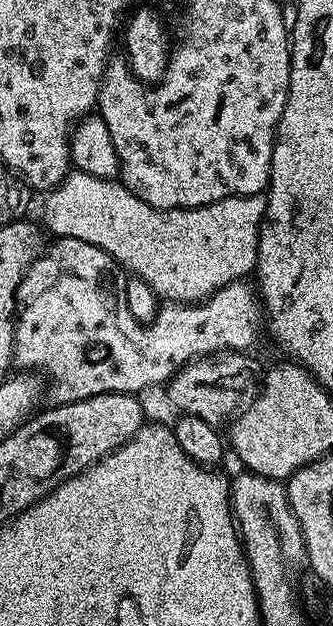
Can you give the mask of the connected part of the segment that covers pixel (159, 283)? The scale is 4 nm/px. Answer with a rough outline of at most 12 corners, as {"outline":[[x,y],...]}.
{"outline":[[71,170],[54,237],[99,246],[162,301],[199,304],[257,265],[265,196],[152,208]]}

